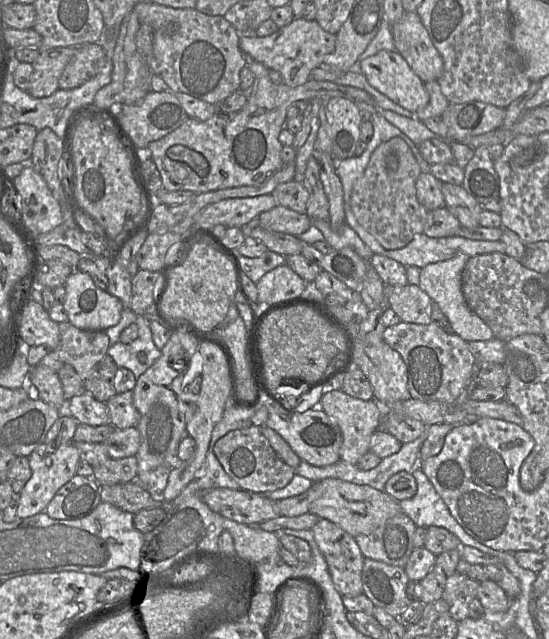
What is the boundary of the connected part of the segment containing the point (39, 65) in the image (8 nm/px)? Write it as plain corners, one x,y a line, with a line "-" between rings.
78,47
40,48
39,57
32,64
33,73
27,92
34,98
51,96
59,89
59,78
77,53

